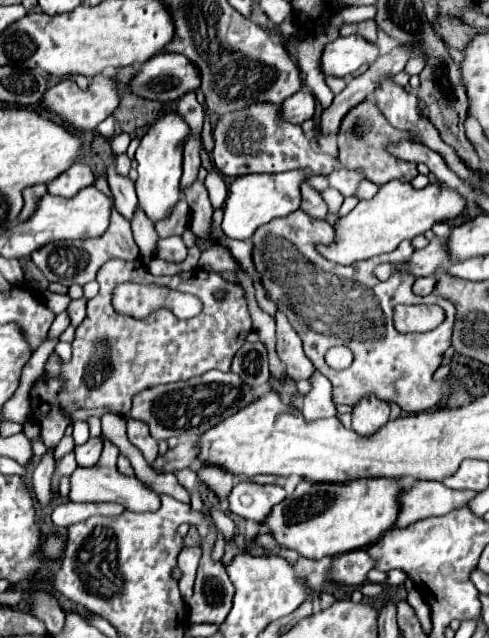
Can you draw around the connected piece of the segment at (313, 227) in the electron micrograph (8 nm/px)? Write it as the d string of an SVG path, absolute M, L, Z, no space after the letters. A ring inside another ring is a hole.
M303 210L291 212L285 218L271 220L269 224L263 224L261 228L257 228L257 232L253 234L253 264L261 276L261 284L267 292L267 296L277 304L279 312L285 312L287 320L291 322L295 332L301 336L303 350L309 356L309 360L317 366L317 370L323 376L327 376L331 380L335 404L351 404L353 406L361 398L369 396L369 392L373 392L373 396L381 398L381 400L397 402L403 408L403 412L423 412L423 410L437 406L441 402L441 398L449 396L449 386L445 384L445 380L435 382L433 372L441 364L441 354L451 346L451 328L453 328L453 320L455 320L453 304L437 294L429 294L429 296L413 294L411 286L415 282L415 276L411 276L407 272L395 272L387 282L381 282L375 278L373 270L377 264L381 264L381 262L401 264L401 262L409 260L409 256L413 254L413 244L409 240L401 242L389 254L361 260L351 266L341 266L341 264L333 264L333 262L325 260L315 250L315 244L331 244L333 238L335 238L335 230L329 222L311 220L311 216L305 214ZM397 304L437 304L443 308L445 320L435 330L425 332L425 334L401 334L393 326L393 308ZM337 344L349 346L355 354L355 360L347 370L333 370L325 364L325 352Z

